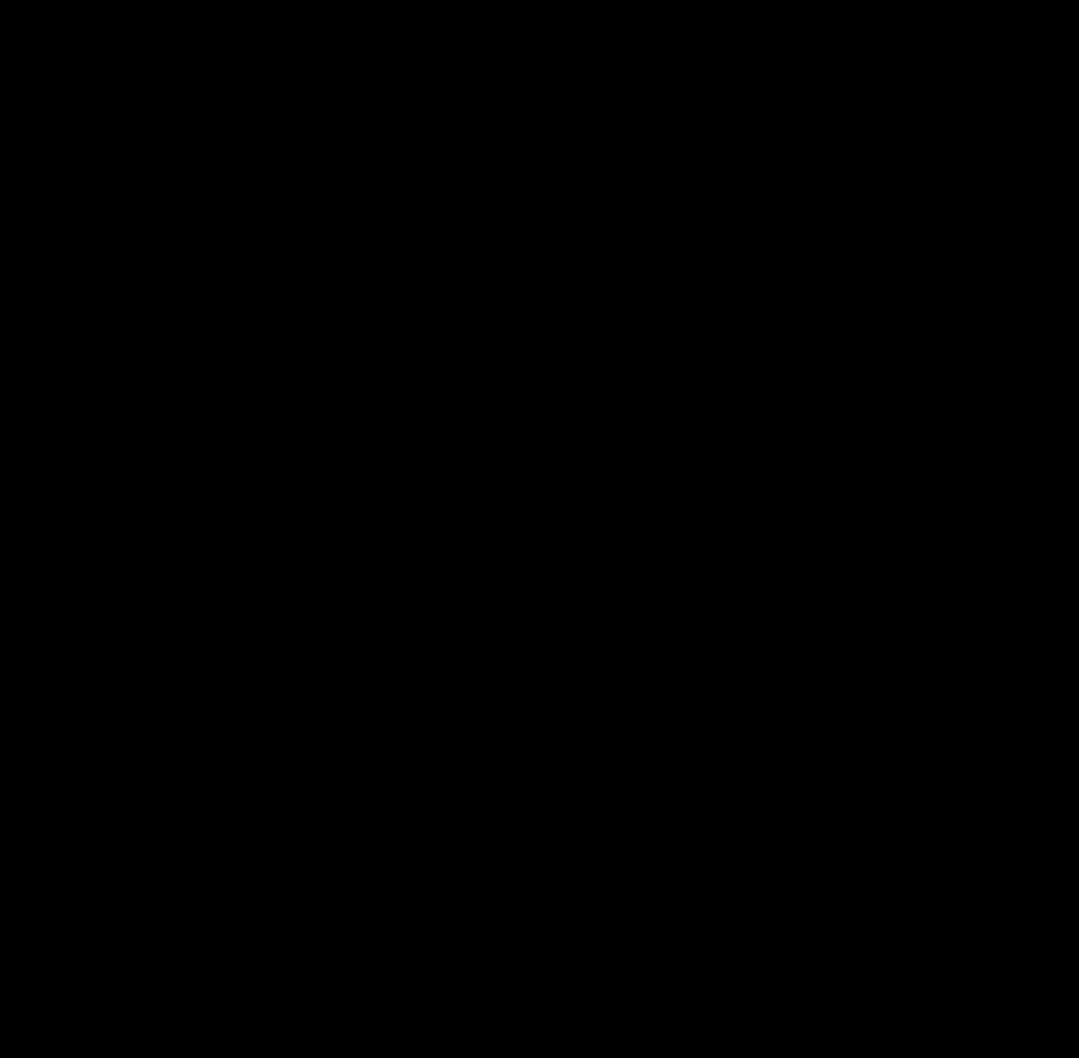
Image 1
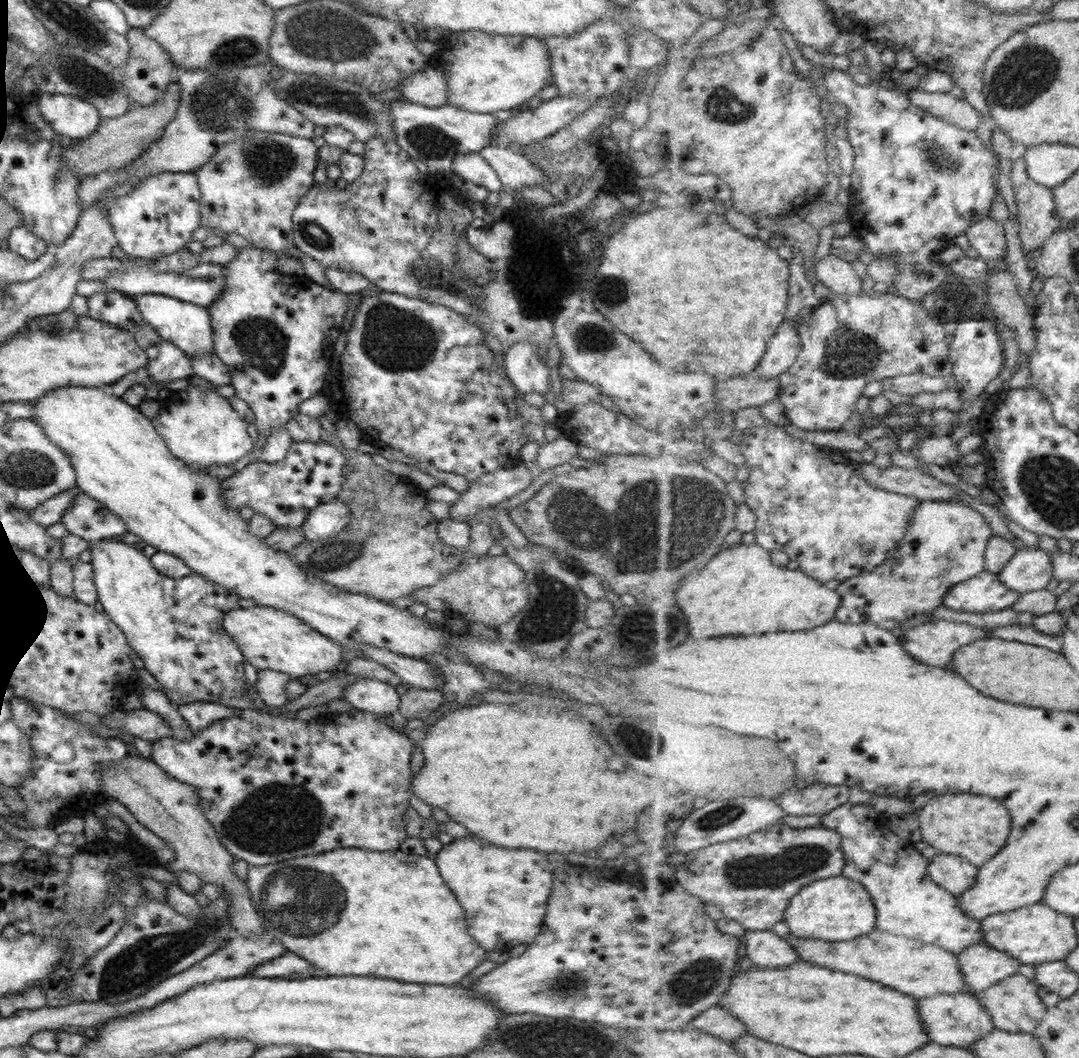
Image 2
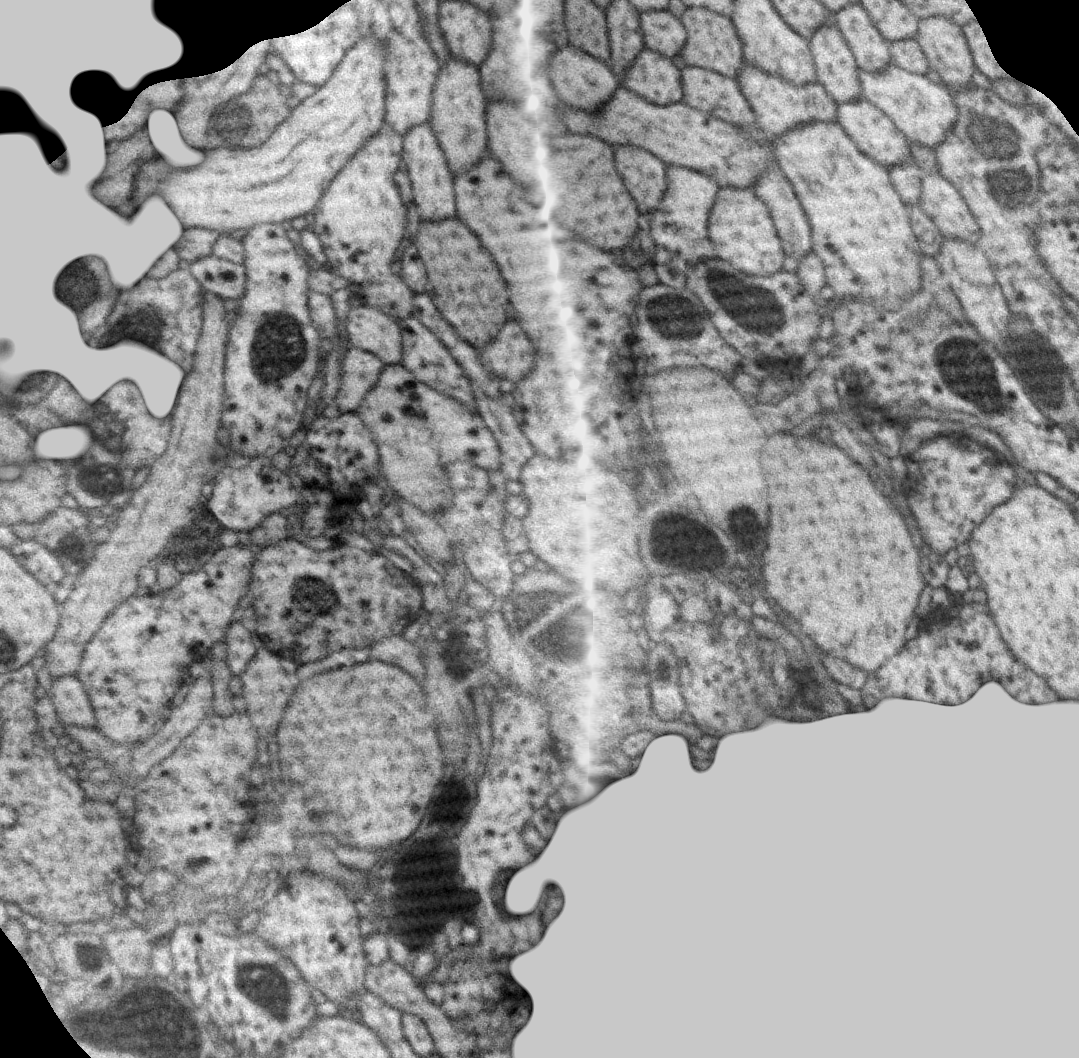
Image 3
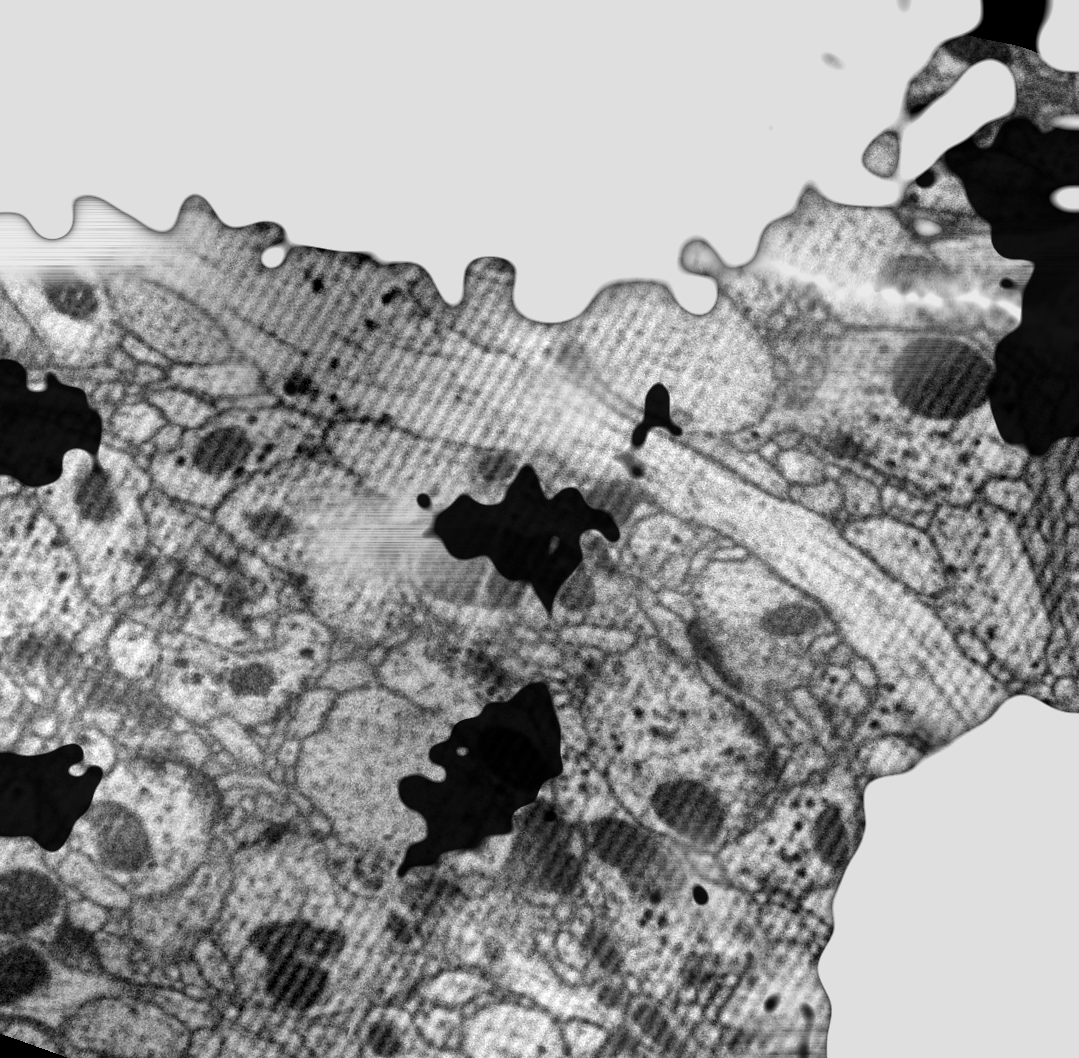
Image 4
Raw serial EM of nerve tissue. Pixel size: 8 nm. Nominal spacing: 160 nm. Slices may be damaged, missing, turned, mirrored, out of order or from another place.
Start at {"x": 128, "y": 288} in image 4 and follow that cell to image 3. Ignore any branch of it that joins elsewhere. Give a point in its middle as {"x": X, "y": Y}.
{"x": 464, "y": 283}

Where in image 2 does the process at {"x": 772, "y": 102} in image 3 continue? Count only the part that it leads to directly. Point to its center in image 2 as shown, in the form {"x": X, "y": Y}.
{"x": 959, "y": 1020}

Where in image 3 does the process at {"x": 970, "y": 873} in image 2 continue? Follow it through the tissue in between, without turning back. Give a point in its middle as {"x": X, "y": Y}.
{"x": 644, "y": 176}

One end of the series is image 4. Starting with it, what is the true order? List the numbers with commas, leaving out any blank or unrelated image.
4, 2, 3

